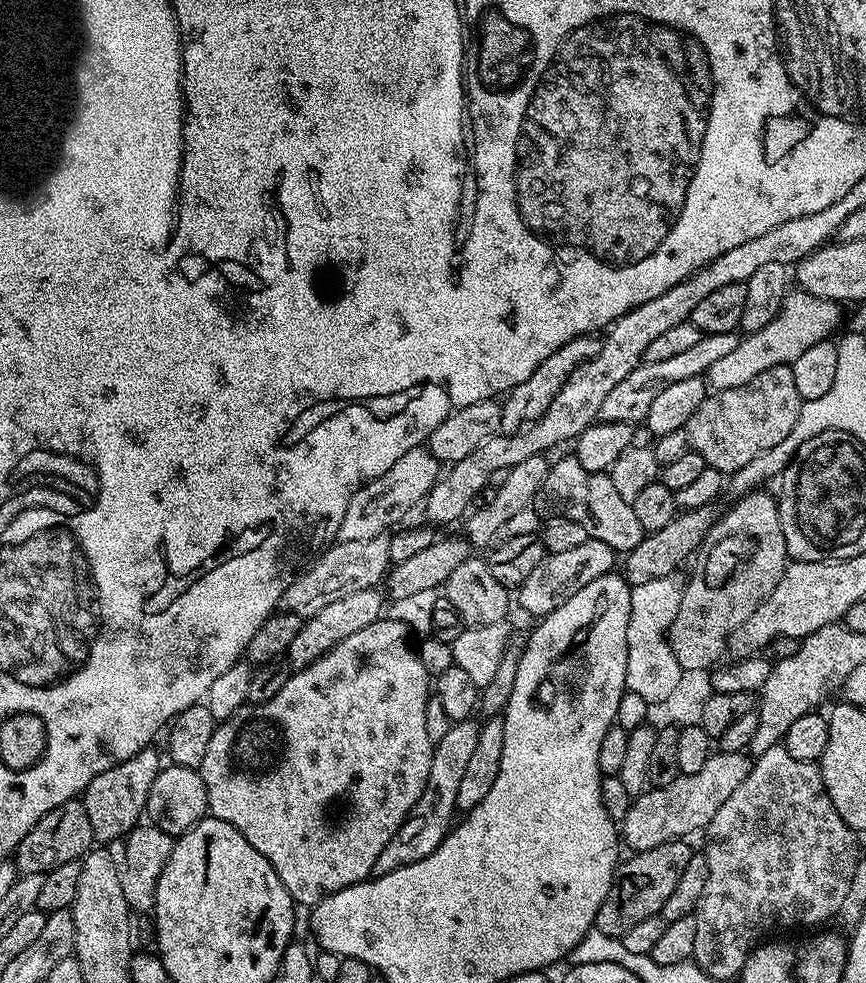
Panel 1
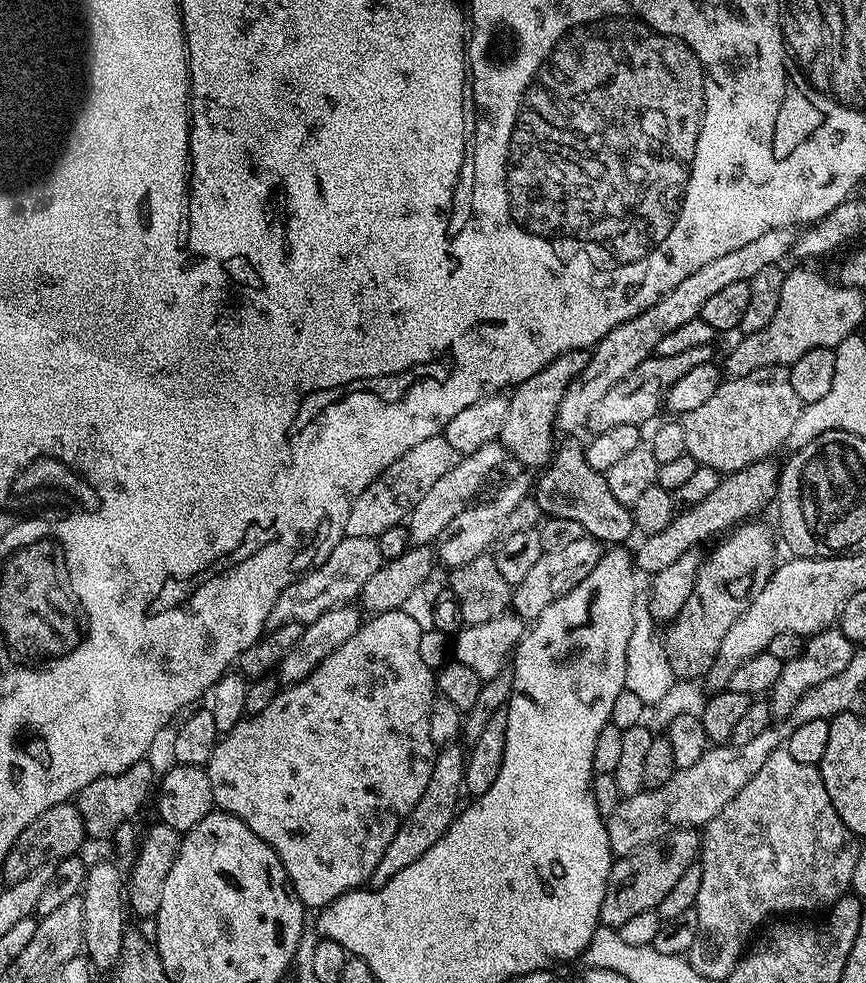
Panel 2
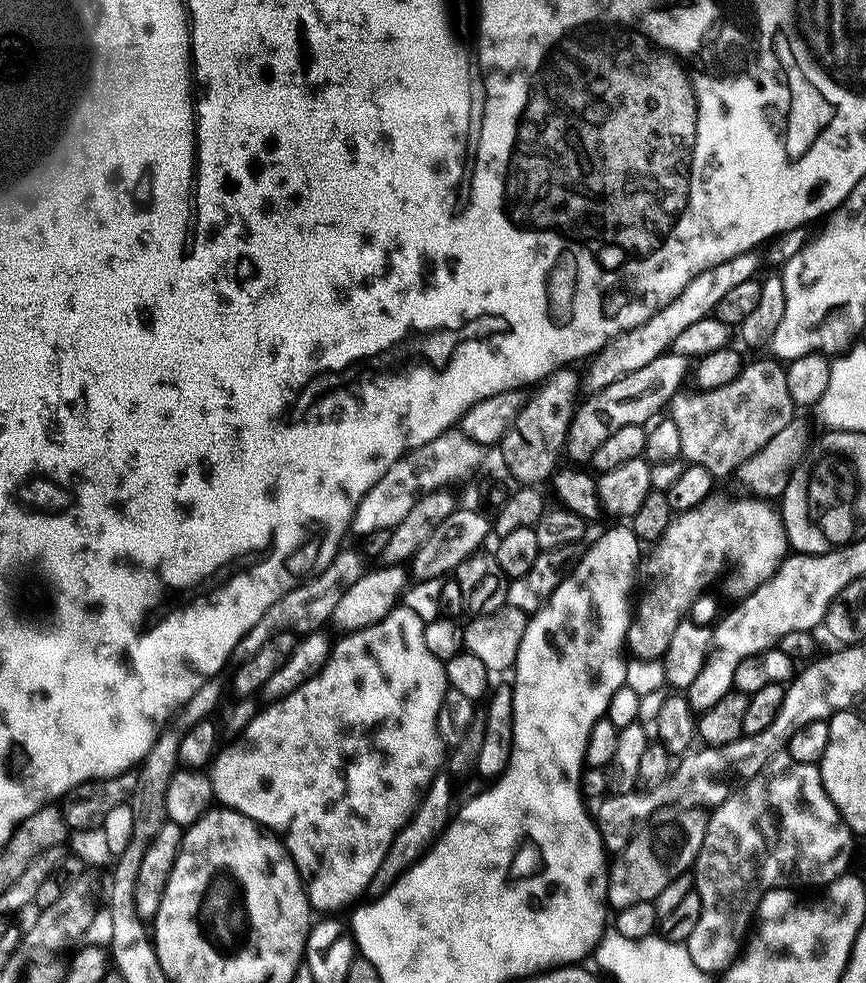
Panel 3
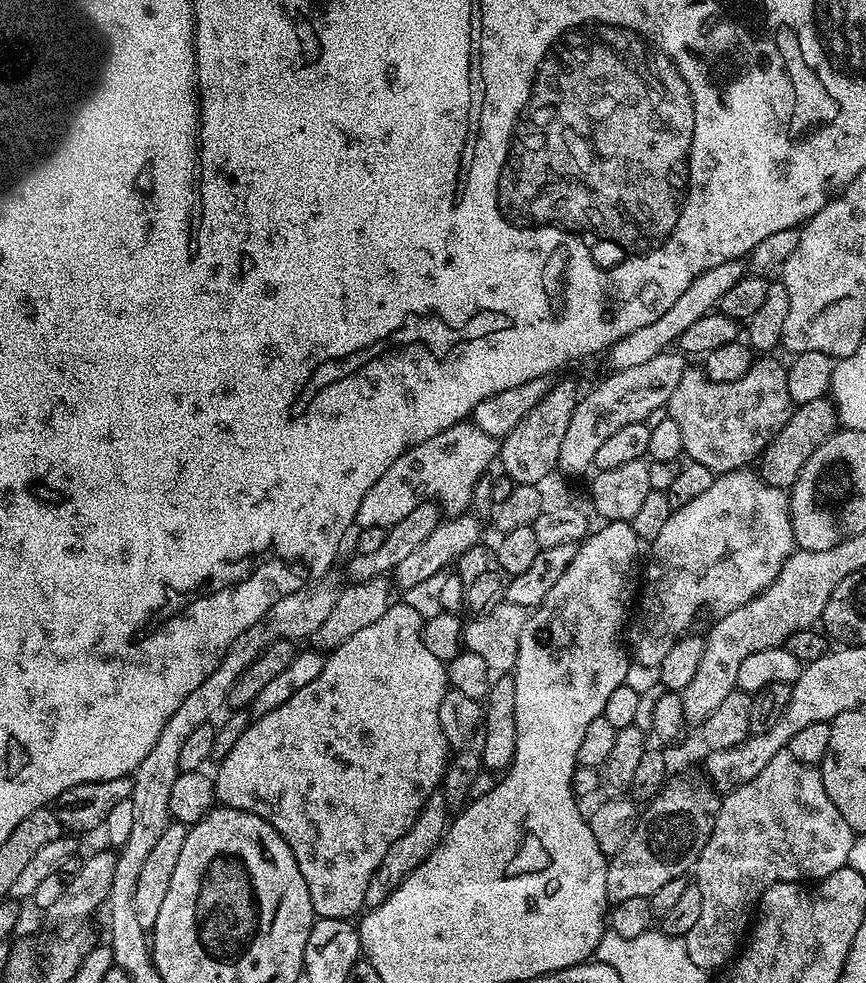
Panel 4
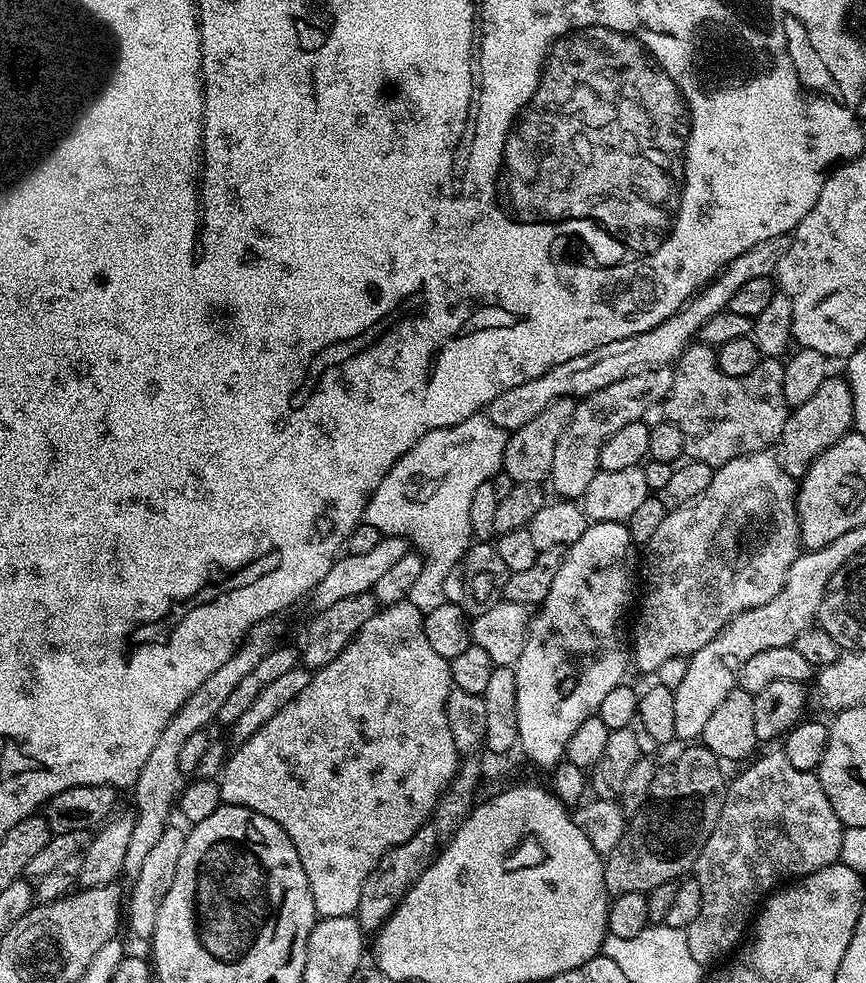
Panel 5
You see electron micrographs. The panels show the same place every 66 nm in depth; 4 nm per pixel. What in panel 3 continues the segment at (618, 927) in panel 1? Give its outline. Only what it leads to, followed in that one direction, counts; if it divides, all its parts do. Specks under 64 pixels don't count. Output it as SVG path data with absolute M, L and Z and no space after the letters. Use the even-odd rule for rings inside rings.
M682 808L664 810L658 818L643 825L632 837L632 841L621 852L615 853L608 870L608 907L619 910L634 902L656 901L658 894L669 882L674 882L678 874L689 871L698 858L698 850L702 850L702 838L706 838L708 816L704 808Z

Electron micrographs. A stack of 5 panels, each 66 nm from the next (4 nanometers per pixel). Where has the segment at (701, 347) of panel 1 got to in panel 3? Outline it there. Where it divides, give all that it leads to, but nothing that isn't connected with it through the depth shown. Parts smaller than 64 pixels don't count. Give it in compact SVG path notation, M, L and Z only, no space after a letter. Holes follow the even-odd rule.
M669 350L663 356L654 358L646 366L639 370L634 370L634 374L626 374L626 378L618 378L618 382L610 382L602 390L587 395L576 406L570 422L568 431L568 442L566 445L566 456L569 461L577 465L584 466L591 461L594 450L610 438L622 426L647 425L655 421L661 415L660 412L669 407L673 396L681 391L684 379L688 380L690 376L690 362L684 356L679 356L676 350Z

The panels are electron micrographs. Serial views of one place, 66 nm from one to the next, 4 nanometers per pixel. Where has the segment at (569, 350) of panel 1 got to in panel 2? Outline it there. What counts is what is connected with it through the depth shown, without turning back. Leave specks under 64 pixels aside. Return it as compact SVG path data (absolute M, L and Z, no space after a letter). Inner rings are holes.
M587 348L570 350L554 362L550 362L534 378L521 380L515 388L511 389L508 396L508 409L506 410L506 422L502 422L499 443L503 444L504 451L520 463L524 470L540 470L551 460L554 451L554 441L558 436L556 427L556 415L558 404L562 402L562 394L566 394L566 386L582 374L586 362L590 362L591 351Z

